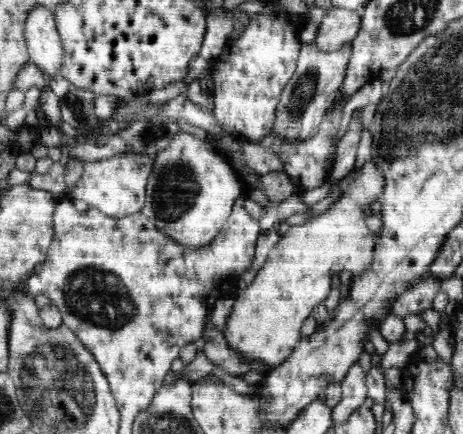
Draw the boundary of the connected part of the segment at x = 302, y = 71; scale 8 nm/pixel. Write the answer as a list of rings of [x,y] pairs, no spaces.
[[[313,43],[301,47],[294,75],[286,87],[283,87],[278,107],[274,109],[272,133],[280,133],[280,139],[298,137],[310,141],[312,137],[316,137],[326,110],[333,105],[334,98],[344,85],[352,49],[352,43],[343,44],[334,51],[322,51]]]

